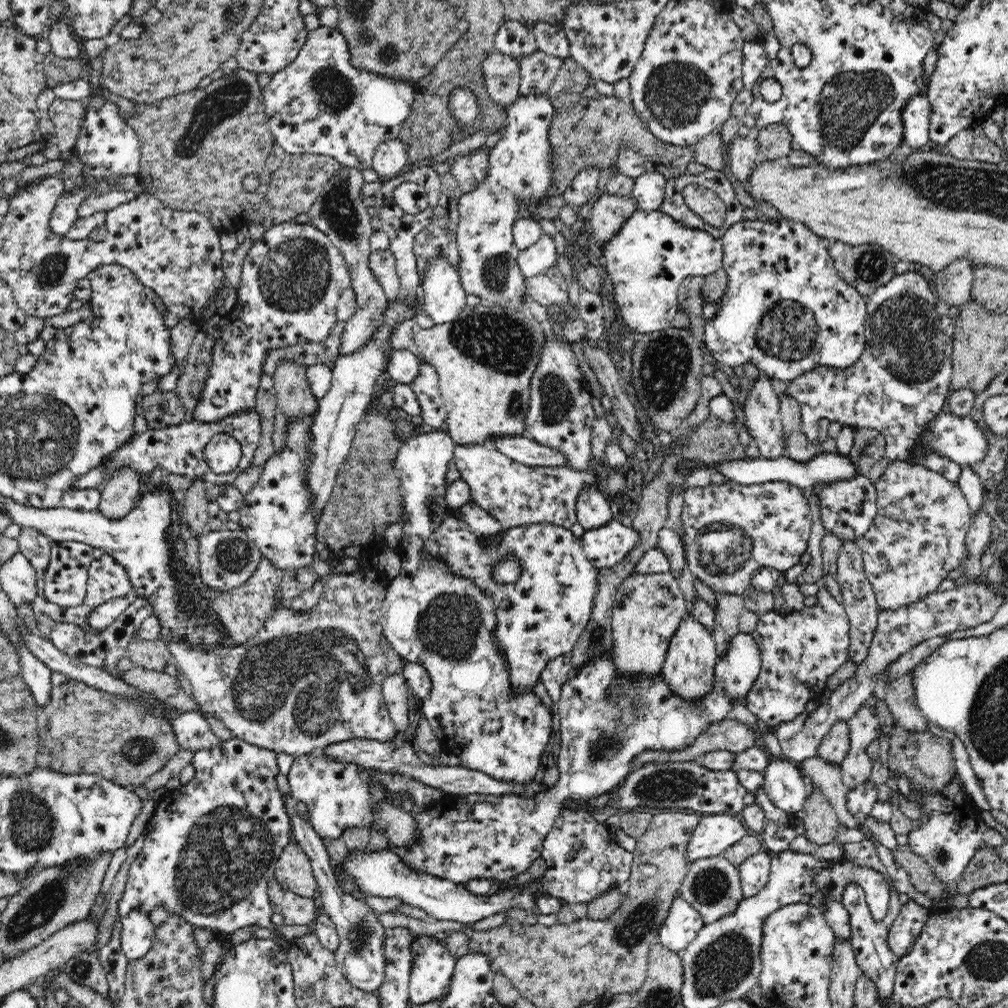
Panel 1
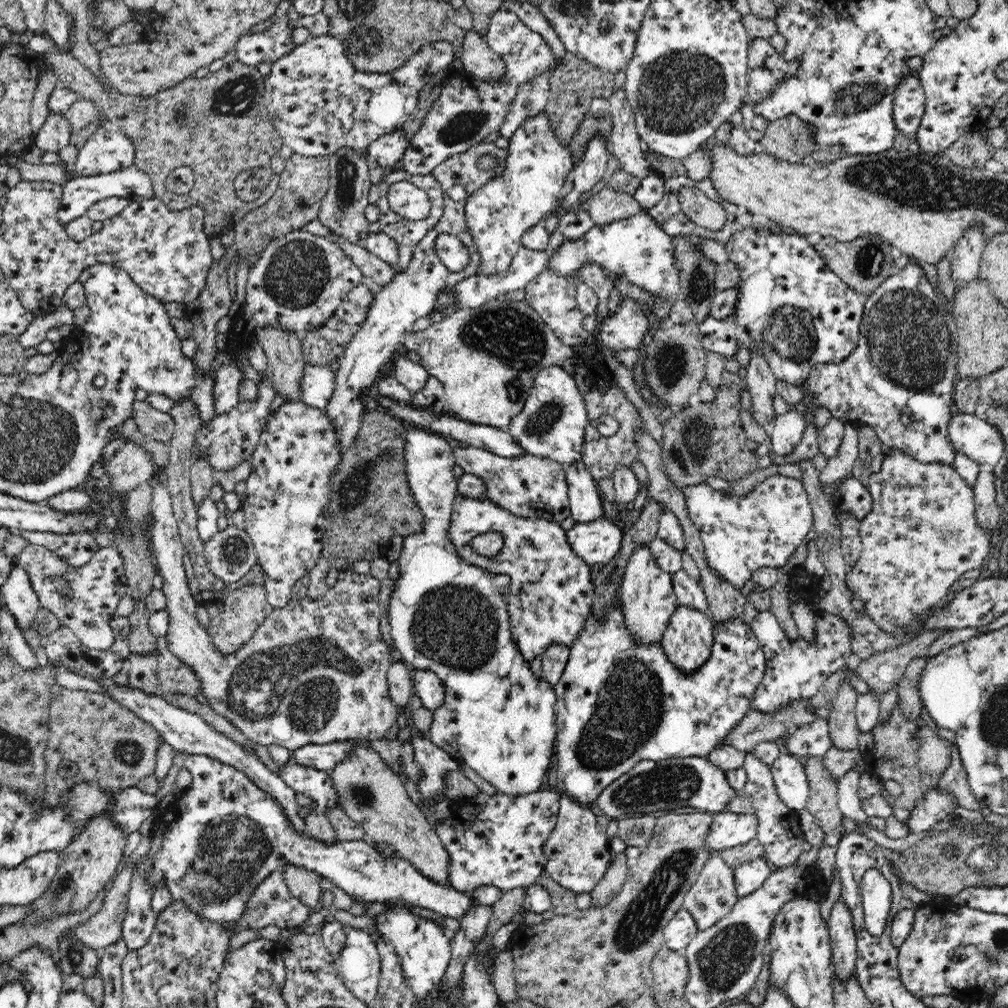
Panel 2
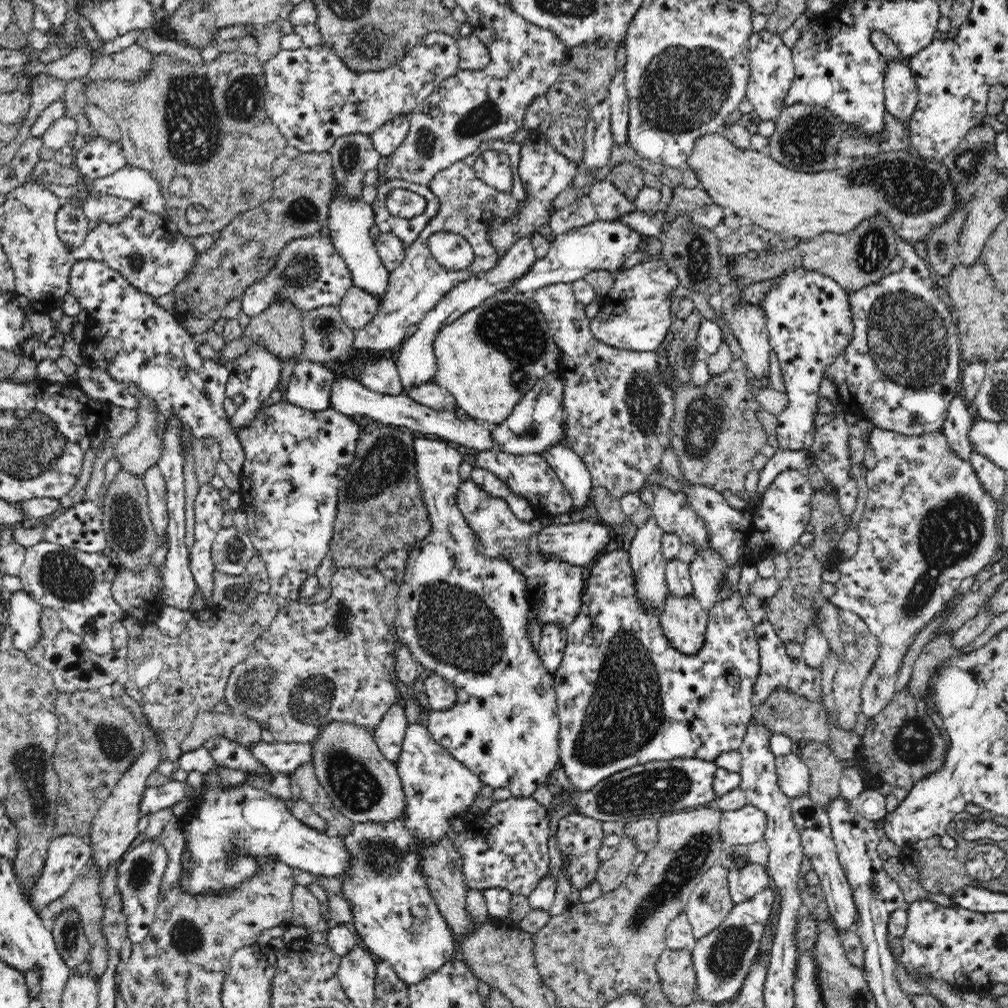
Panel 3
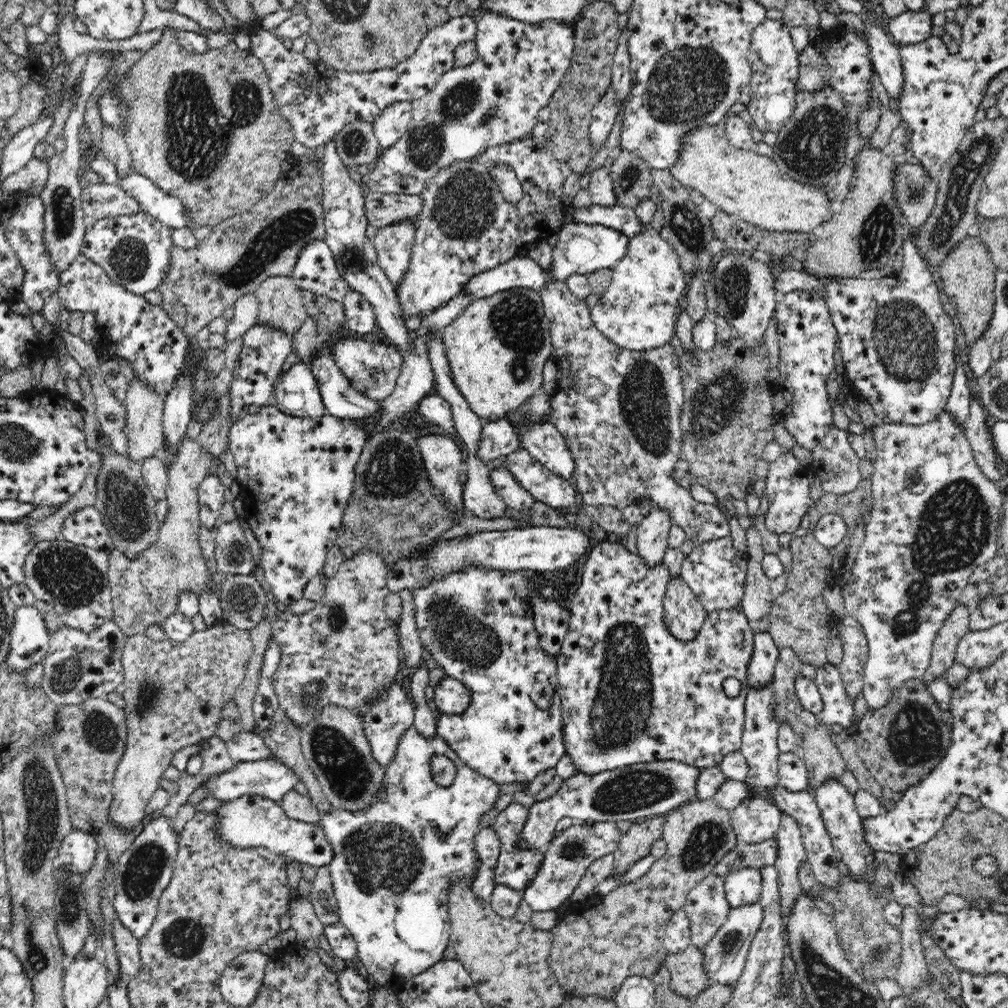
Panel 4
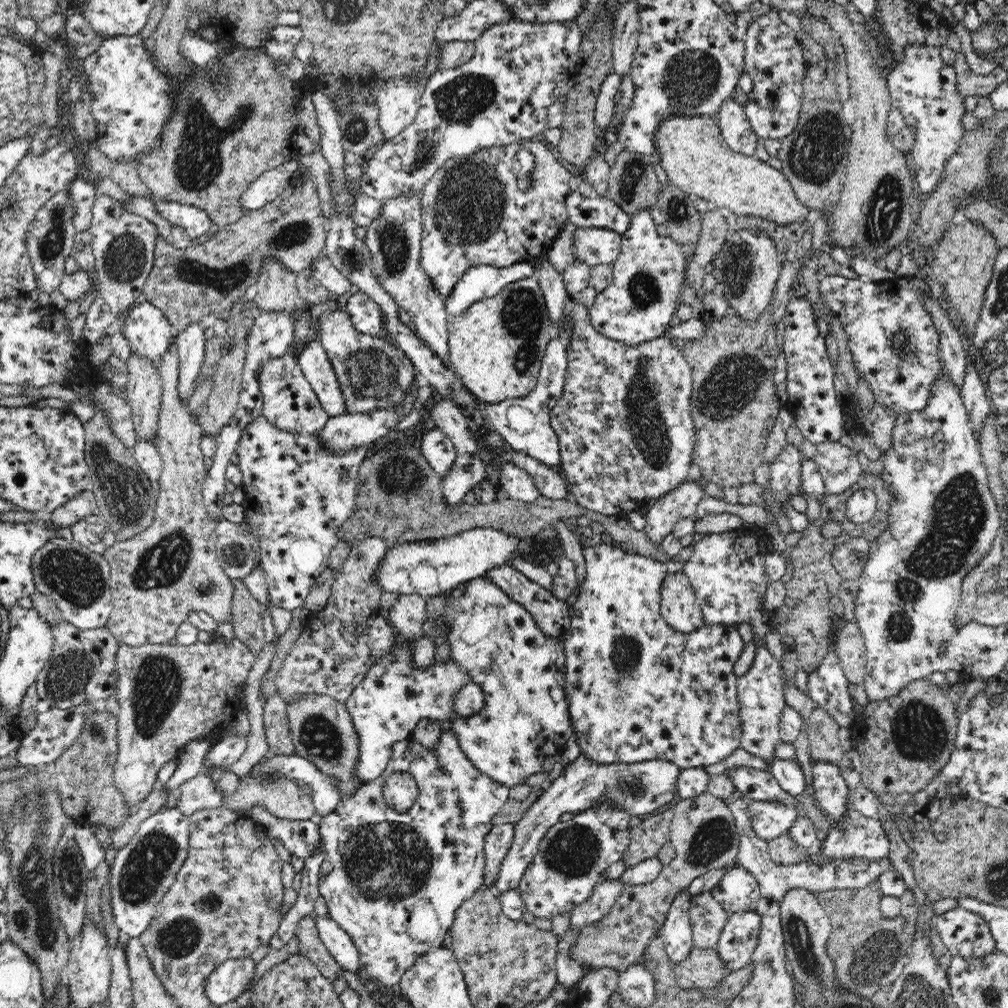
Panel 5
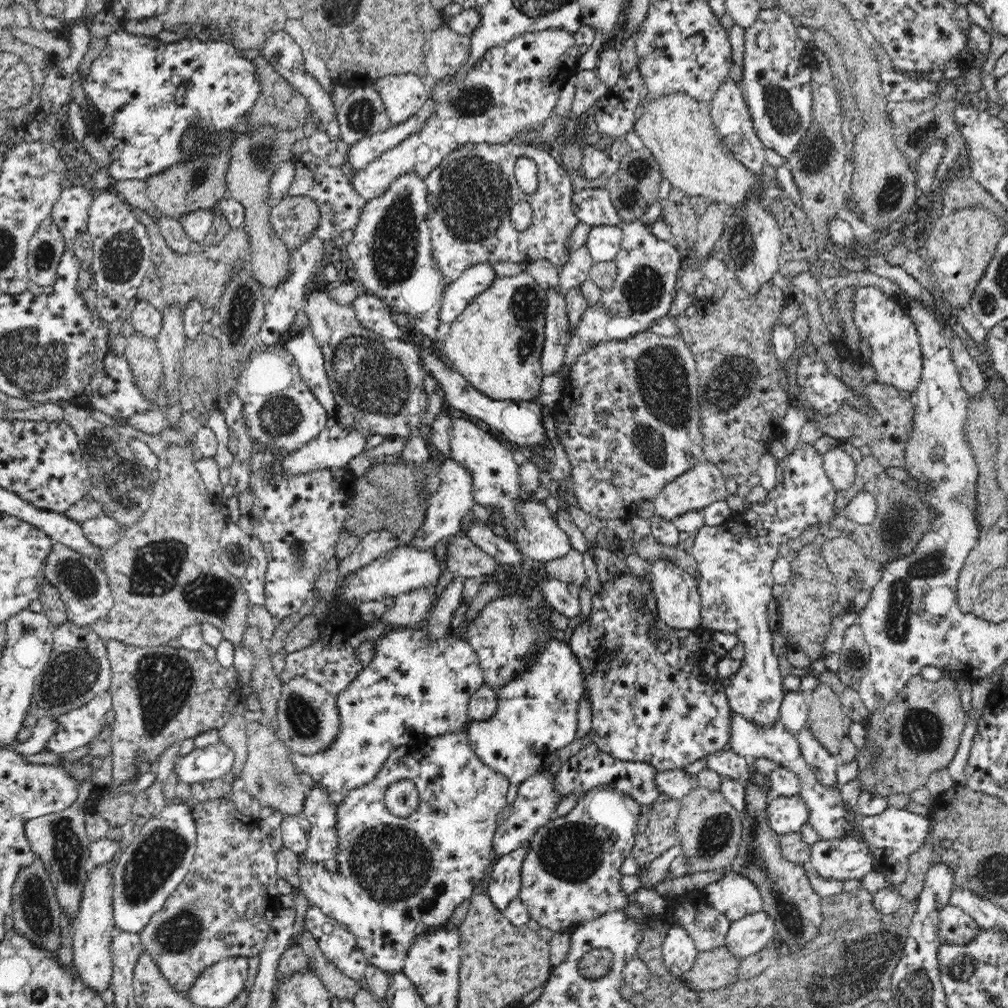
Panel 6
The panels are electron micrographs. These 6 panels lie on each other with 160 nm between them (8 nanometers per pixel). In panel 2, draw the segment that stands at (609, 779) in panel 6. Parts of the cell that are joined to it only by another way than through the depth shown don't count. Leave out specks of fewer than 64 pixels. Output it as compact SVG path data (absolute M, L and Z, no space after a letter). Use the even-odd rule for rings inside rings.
M691 756L686 758L667 758L659 761L640 761L632 770L621 774L612 784L593 801L591 807L598 814L611 816L612 819L648 815L658 810L675 812L679 808L696 808L706 813L719 813L738 792L734 791L724 771L707 757Z

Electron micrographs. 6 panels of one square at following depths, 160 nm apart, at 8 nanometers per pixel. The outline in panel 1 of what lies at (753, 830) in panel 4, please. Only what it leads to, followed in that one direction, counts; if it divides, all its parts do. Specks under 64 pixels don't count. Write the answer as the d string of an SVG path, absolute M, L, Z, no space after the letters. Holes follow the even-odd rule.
M720 813L701 817L687 846L691 862L722 854L729 846L742 840L750 831L736 815Z

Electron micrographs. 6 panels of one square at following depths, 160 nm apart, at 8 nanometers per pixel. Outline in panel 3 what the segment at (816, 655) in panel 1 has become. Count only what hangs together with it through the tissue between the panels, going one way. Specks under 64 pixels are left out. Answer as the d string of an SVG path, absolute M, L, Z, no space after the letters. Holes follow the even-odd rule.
M764 619L760 624L755 625L756 638L759 639L759 661L760 672L758 672L758 678L751 696L751 702L755 707L761 705L767 700L768 695L777 690L779 687L784 687L805 699L812 702L820 701L821 688L821 670L812 669L804 663L804 659L790 659L788 657L787 647L782 639L776 635L772 624L768 622L768 619Z

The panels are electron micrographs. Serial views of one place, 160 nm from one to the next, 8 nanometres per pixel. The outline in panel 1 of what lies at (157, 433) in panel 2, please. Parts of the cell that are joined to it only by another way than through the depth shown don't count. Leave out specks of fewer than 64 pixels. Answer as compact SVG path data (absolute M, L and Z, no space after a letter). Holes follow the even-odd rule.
M157 390L150 396L143 396L142 409L144 409L142 416L150 430L162 430L188 421L185 409L174 391L159 394Z

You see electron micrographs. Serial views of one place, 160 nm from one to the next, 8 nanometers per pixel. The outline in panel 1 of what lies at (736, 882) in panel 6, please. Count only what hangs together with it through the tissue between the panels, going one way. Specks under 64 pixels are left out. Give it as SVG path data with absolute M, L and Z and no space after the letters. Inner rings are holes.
M762 850L737 866L741 890L745 898L758 894L768 883L771 871L771 857L768 852Z

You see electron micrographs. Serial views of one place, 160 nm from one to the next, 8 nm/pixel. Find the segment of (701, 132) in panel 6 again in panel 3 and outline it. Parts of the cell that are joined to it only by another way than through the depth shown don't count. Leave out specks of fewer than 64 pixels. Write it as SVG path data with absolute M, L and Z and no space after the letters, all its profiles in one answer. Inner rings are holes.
M720 130L704 134L696 140L683 168L692 169L710 199L728 213L746 216L750 222L777 232L778 236L799 237L803 241L824 232L844 234L858 226L864 218L876 212L884 212L884 216L900 234L898 237L913 244L926 240L928 232L944 222L946 214L950 214L957 204L957 196L954 195L946 167L940 162L917 156L910 149L892 151L884 148L884 152L865 157L862 162L854 159L844 170L836 168L819 173L799 173L776 162L766 151L734 146Z

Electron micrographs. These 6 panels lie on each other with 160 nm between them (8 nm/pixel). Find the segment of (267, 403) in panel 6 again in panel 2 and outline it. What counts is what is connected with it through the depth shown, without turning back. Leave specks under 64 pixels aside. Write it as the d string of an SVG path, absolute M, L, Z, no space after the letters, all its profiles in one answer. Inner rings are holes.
M310 365L304 367L300 380L300 401L313 408L326 409L335 389L335 372L328 365Z

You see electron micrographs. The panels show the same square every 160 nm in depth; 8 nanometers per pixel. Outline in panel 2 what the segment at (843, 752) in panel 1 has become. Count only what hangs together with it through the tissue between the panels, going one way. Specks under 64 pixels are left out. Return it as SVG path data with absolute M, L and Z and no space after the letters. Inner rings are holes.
M849 683L833 697L830 717L826 721L833 746L852 750L858 747L859 728L856 720L856 701L859 693Z

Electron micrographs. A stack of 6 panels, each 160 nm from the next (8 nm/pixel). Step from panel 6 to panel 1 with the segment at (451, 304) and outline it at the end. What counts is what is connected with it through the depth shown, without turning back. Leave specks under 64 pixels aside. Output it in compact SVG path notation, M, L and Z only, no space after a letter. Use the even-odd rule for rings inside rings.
M640 209L628 217L608 242L604 242L602 263L605 265L612 284L614 298L623 320L625 333L635 330L639 335L664 330L672 326L672 320L678 312L678 295L687 276L708 276L723 268L723 242L704 230L686 228L672 217L660 211L643 211Z

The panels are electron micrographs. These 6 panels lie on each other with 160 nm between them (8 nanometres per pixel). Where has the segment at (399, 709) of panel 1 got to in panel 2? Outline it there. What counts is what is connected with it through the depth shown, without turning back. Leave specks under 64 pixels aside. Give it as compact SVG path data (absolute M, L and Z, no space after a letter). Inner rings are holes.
M395 658L387 672L390 696L400 709L409 711L411 697L414 694L414 669L404 661Z

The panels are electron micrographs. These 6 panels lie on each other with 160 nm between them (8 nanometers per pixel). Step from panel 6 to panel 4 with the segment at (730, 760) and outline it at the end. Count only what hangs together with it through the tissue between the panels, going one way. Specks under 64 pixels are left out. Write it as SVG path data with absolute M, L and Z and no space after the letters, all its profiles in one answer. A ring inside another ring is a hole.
M776 784L772 790L770 790L770 796L768 796L772 802L784 813L790 815L793 819L797 820L800 830L802 831L802 838L806 849L806 856L814 875L816 875L816 881L818 884L827 888L836 887L841 881L841 872L838 869L838 860L834 857L833 842L830 835L826 832L820 809L816 805L816 799L807 791L790 792L787 788Z

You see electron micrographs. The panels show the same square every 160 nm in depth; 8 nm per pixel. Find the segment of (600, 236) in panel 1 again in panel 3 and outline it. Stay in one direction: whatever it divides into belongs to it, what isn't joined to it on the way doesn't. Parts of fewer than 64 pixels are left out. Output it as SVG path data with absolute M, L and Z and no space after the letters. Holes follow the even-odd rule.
M608 179L591 181L586 192L589 195L598 220L616 221L622 214L628 214L637 209L627 196L620 192Z

